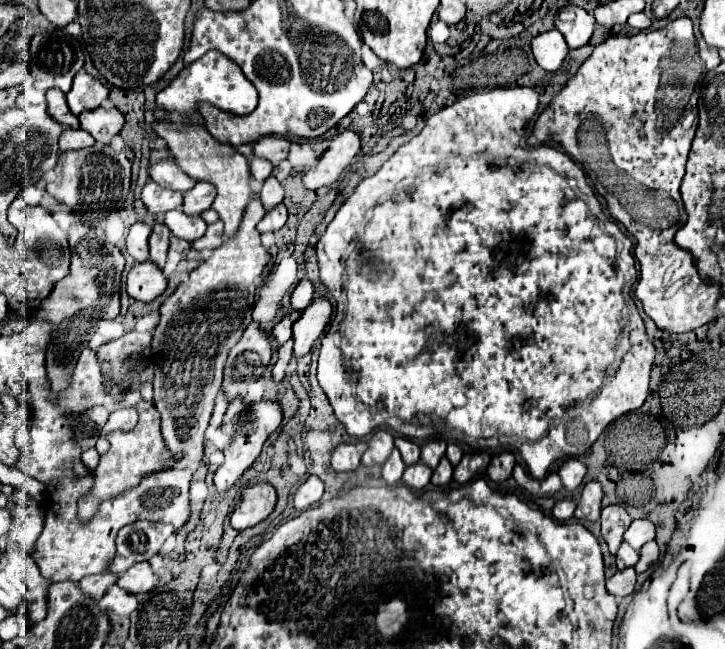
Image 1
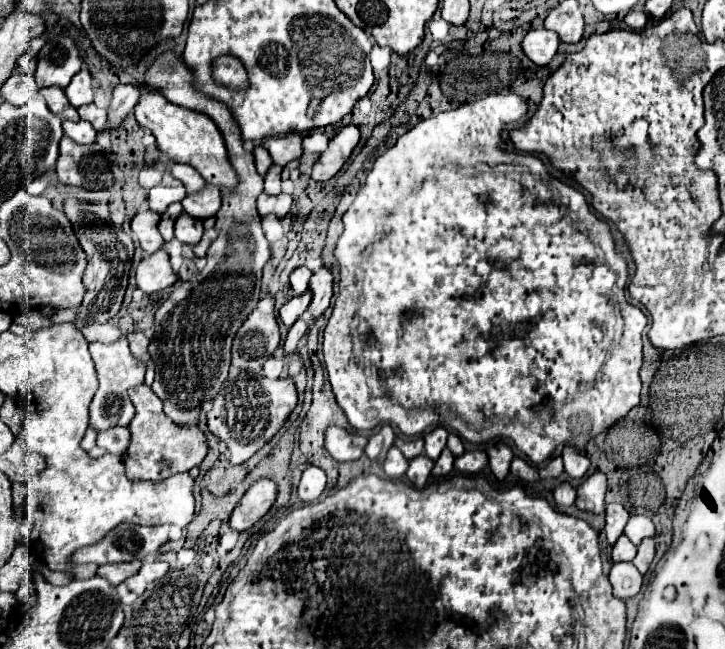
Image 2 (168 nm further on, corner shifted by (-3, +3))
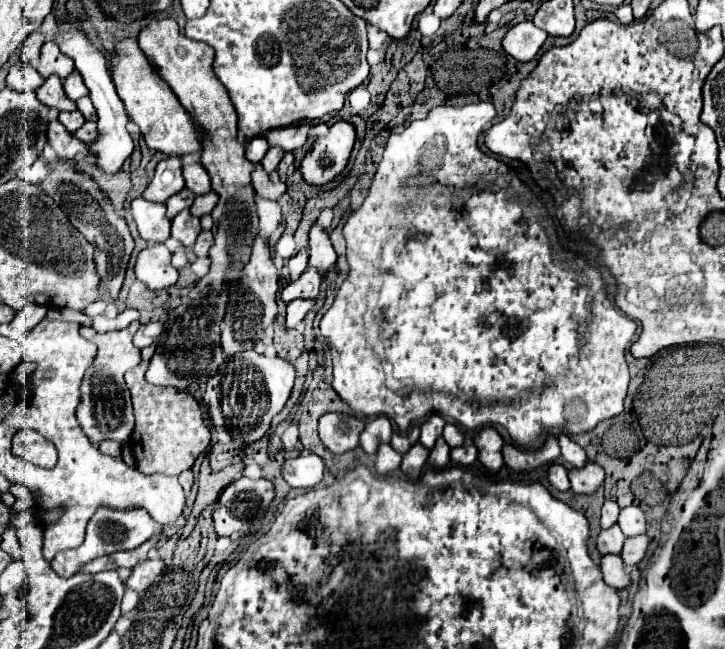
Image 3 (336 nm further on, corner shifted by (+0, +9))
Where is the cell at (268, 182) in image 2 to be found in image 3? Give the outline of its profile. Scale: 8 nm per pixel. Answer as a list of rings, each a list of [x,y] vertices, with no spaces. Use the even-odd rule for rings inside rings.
[[[269,147],[269,151],[267,151],[265,157],[261,159],[265,171],[267,171],[267,173],[273,173],[273,171],[277,169],[277,165],[279,165],[279,161],[281,161],[283,155],[285,155],[285,151],[283,151],[281,147]]]

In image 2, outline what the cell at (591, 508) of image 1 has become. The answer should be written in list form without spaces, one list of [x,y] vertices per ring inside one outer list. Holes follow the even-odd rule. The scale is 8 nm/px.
[[[594,473],[584,479],[578,487],[576,507],[590,513],[604,513],[604,493],[606,493],[606,475]]]

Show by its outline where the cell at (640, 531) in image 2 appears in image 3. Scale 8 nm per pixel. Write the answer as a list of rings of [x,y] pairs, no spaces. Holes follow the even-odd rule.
[[[631,505],[631,507],[621,509],[617,525],[619,525],[621,531],[625,533],[625,537],[643,535],[645,529],[647,529],[647,523],[645,523],[645,517],[643,517],[643,511],[641,511],[637,505]]]

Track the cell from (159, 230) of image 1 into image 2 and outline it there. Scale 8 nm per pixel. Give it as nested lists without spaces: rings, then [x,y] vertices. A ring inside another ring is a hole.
[[[180,203],[170,205],[170,207],[162,213],[162,219],[160,219],[160,223],[158,223],[158,231],[160,231],[160,235],[164,237],[164,243],[168,243],[168,241],[174,237],[174,221],[176,221],[178,213],[182,213],[182,205],[180,205]]]

